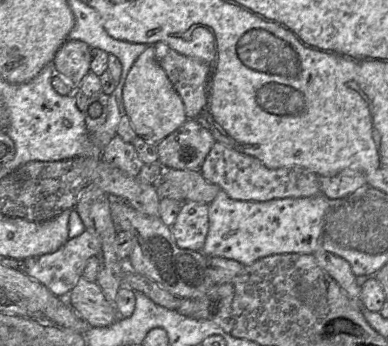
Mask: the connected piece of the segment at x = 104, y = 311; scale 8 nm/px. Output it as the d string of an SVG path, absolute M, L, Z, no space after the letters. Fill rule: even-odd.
M83 276L69 292L67 302L90 328L109 326L119 318L114 304L107 301L99 285Z

